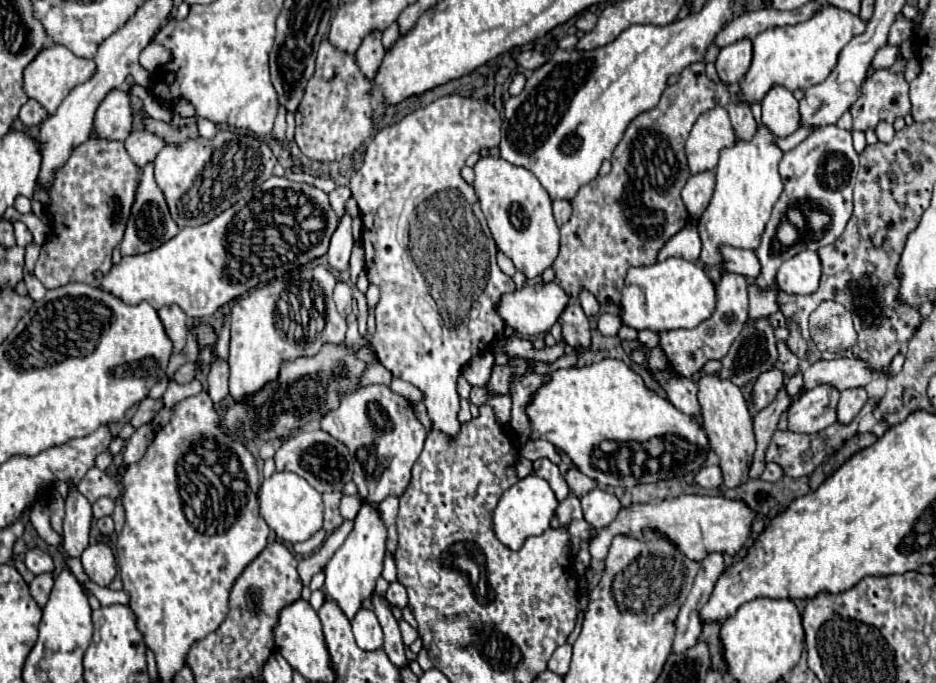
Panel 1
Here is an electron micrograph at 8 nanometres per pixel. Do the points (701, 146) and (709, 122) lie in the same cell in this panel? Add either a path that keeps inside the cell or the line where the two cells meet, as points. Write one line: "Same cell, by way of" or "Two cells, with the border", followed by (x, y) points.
Same cell, by way of (700, 135)

